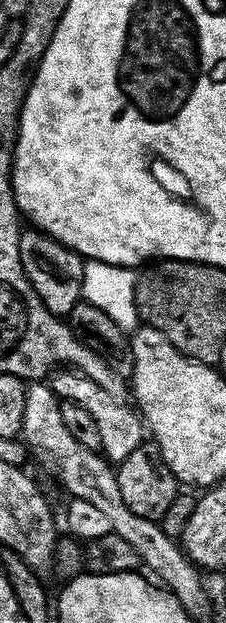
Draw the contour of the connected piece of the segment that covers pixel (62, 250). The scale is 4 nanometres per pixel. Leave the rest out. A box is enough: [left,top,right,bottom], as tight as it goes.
[18,227,86,318]

